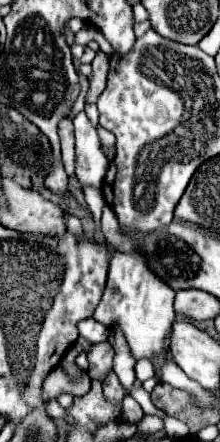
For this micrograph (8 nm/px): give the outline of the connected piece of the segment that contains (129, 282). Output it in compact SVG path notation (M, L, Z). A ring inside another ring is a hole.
M140 249L132 251L132 253L120 253L120 251L112 251L110 255L110 267L108 267L108 283L106 283L106 289L104 289L104 295L96 307L96 313L94 313L94 319L112 327L114 323L120 325L128 345L130 345L130 351L134 355L134 359L142 359L142 357L148 357L148 359L154 359L158 355L162 355L162 343L164 343L164 337L168 333L168 329L172 327L174 323L174 289L168 287L148 265L144 253Z

